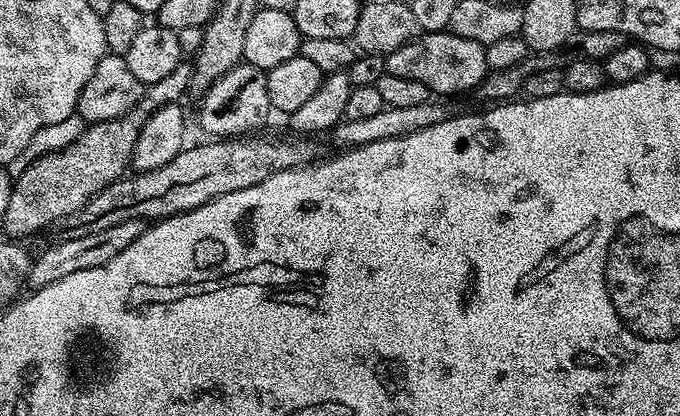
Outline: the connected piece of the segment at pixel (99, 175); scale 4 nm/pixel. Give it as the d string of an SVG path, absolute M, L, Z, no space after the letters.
M181 62L174 66L174 74L162 78L162 82L147 85L143 96L122 118L110 118L110 122L98 122L85 127L83 134L70 146L38 158L18 179L12 182L10 206L2 221L3 235L8 238L32 236L51 224L67 221L78 209L86 206L94 194L106 190L114 181L129 171L134 154L134 142L138 142L140 127L154 110L167 104L183 101L192 86L193 65Z

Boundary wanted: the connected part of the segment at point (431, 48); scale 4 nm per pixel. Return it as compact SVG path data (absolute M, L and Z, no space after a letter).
M445 30L417 35L416 39L406 42L406 46L398 46L398 50L387 53L384 56L384 71L394 74L394 78L422 82L429 93L448 98L446 96L460 96L463 92L475 93L490 69L486 62L485 45Z

